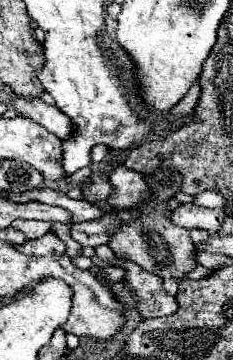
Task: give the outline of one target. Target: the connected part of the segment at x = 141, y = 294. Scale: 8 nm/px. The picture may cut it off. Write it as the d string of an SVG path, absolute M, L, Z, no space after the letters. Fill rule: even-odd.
M122 261L118 263L118 267L126 269L126 281L138 297L138 309L142 317L168 317L178 309L176 297L170 297L164 291L162 279L158 275L144 271L132 261Z

